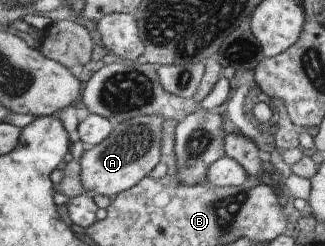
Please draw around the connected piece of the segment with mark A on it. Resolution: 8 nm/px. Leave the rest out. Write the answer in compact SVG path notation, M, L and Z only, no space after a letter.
M134 116L118 122L108 137L89 151L84 151L78 160L79 176L89 197L99 194L112 198L150 174L159 162L162 121L158 116Z

